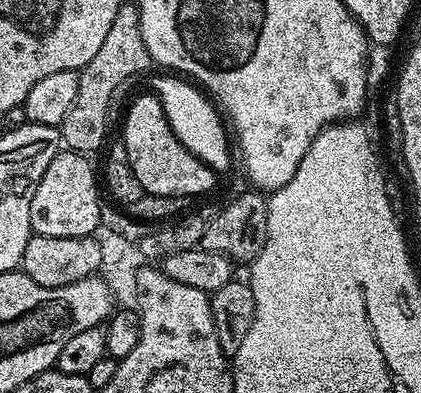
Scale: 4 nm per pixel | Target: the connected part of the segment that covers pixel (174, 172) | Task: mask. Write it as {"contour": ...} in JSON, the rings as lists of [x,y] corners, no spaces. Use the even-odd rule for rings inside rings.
{"contour":[[[146,95],[137,97],[128,106],[121,136],[125,154],[129,154],[129,166],[133,166],[133,174],[137,174],[137,182],[141,182],[143,191],[148,196],[161,194],[194,198],[205,195],[214,186],[217,173],[211,166],[198,160],[178,140],[170,129],[169,121],[165,118],[165,112],[157,96]]]}

